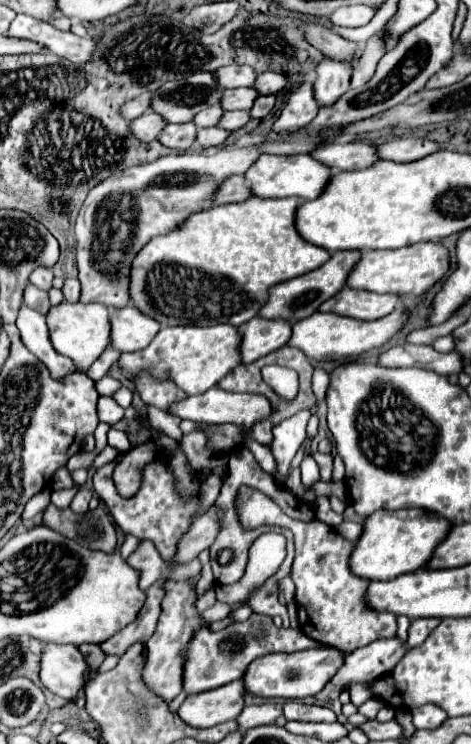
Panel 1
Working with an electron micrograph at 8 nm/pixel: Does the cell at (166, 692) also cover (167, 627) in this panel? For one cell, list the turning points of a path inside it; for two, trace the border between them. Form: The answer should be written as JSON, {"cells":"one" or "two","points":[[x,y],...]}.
{"cells":"one","points":[[160,690]]}

